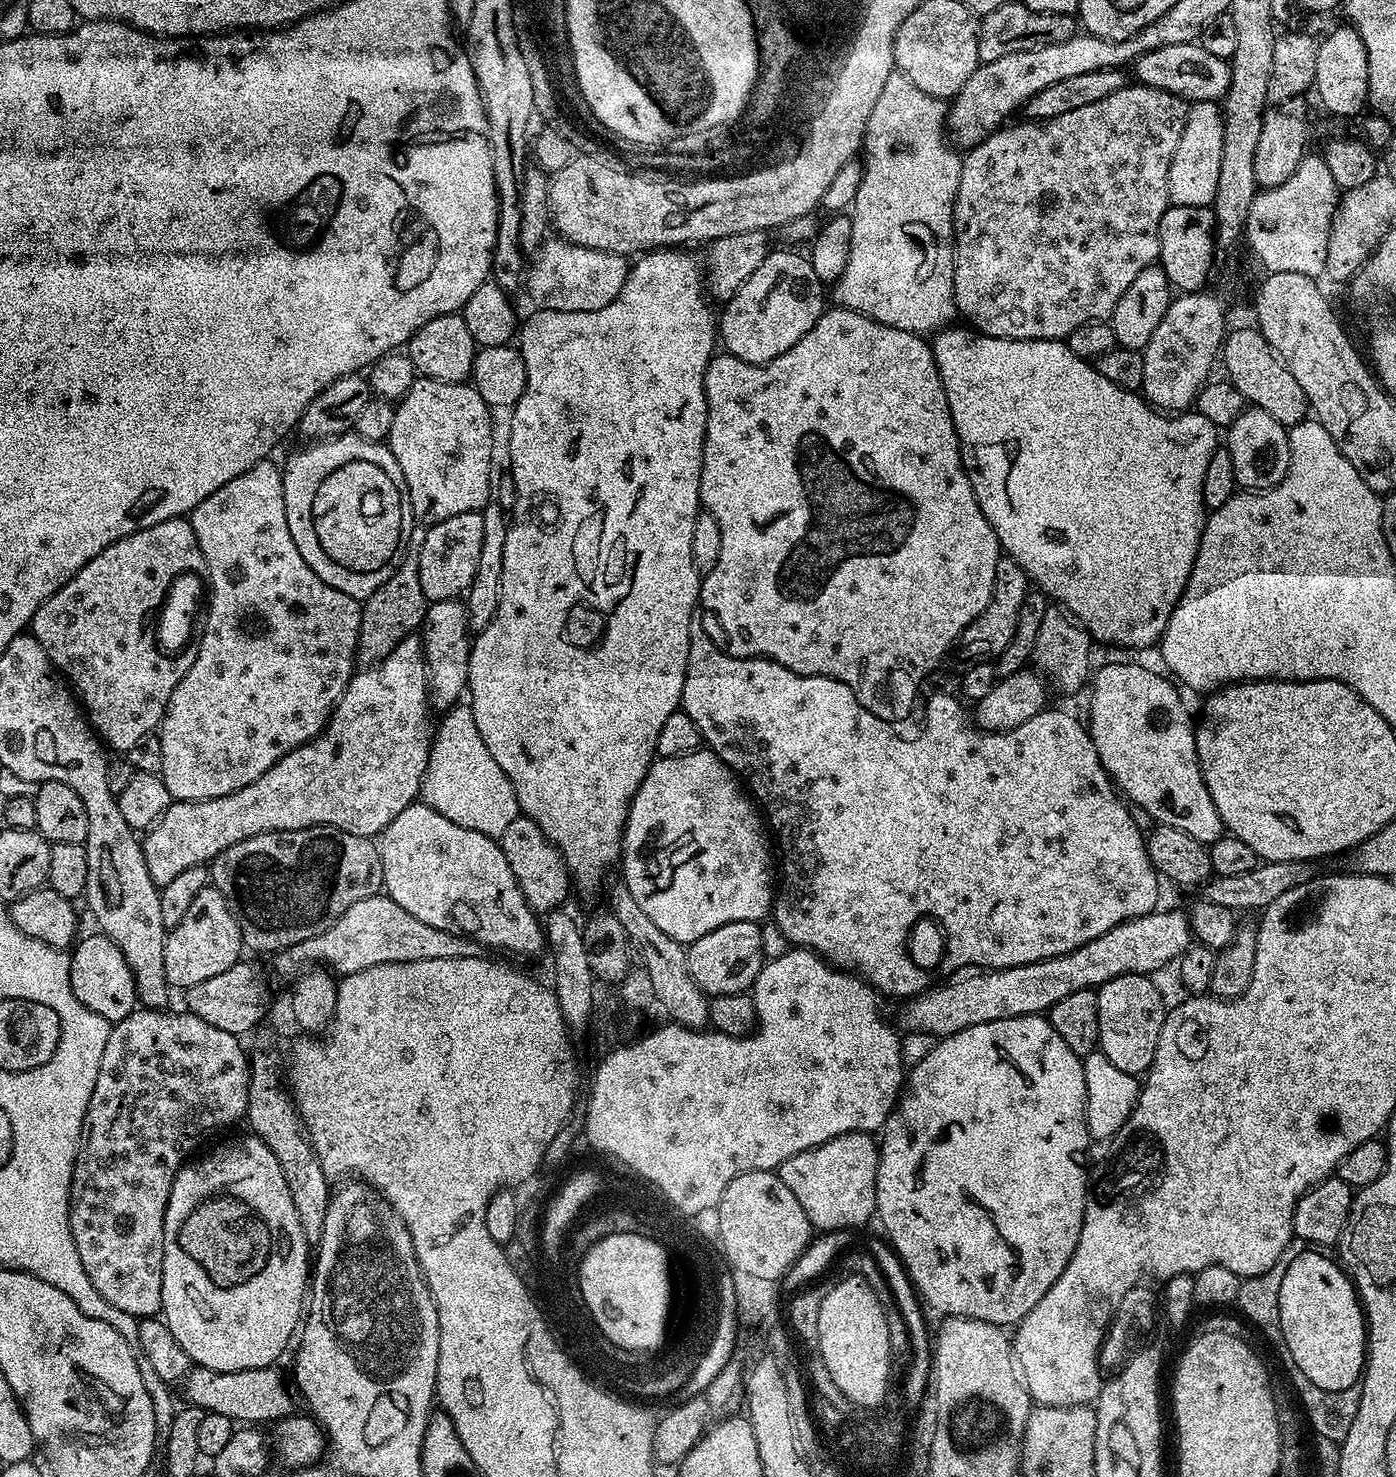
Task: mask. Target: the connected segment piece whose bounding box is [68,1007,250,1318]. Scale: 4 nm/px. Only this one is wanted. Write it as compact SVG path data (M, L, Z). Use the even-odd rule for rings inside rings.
M141 1007L126 1018L115 1021L108 1029L106 1050L102 1050L102 1066L98 1070L98 1078L94 1082L94 1094L90 1094L88 1109L84 1115L84 1125L80 1131L80 1149L76 1152L76 1161L70 1182L70 1230L74 1238L74 1246L78 1246L78 1258L82 1258L82 1266L86 1274L90 1274L90 1282L98 1289L98 1294L114 1306L114 1310L123 1310L137 1318L152 1318L160 1312L162 1306L162 1262L164 1261L164 1215L170 1198L170 1190L174 1186L174 1178L184 1167L186 1158L191 1157L196 1147L207 1136L215 1134L219 1128L228 1128L245 1119L248 1111L248 1074L250 1056L242 1045L241 1037L226 1034L226 1030L218 1030L218 1026L210 1026L210 1022L202 1022L195 1014L187 1010L157 1010Z

